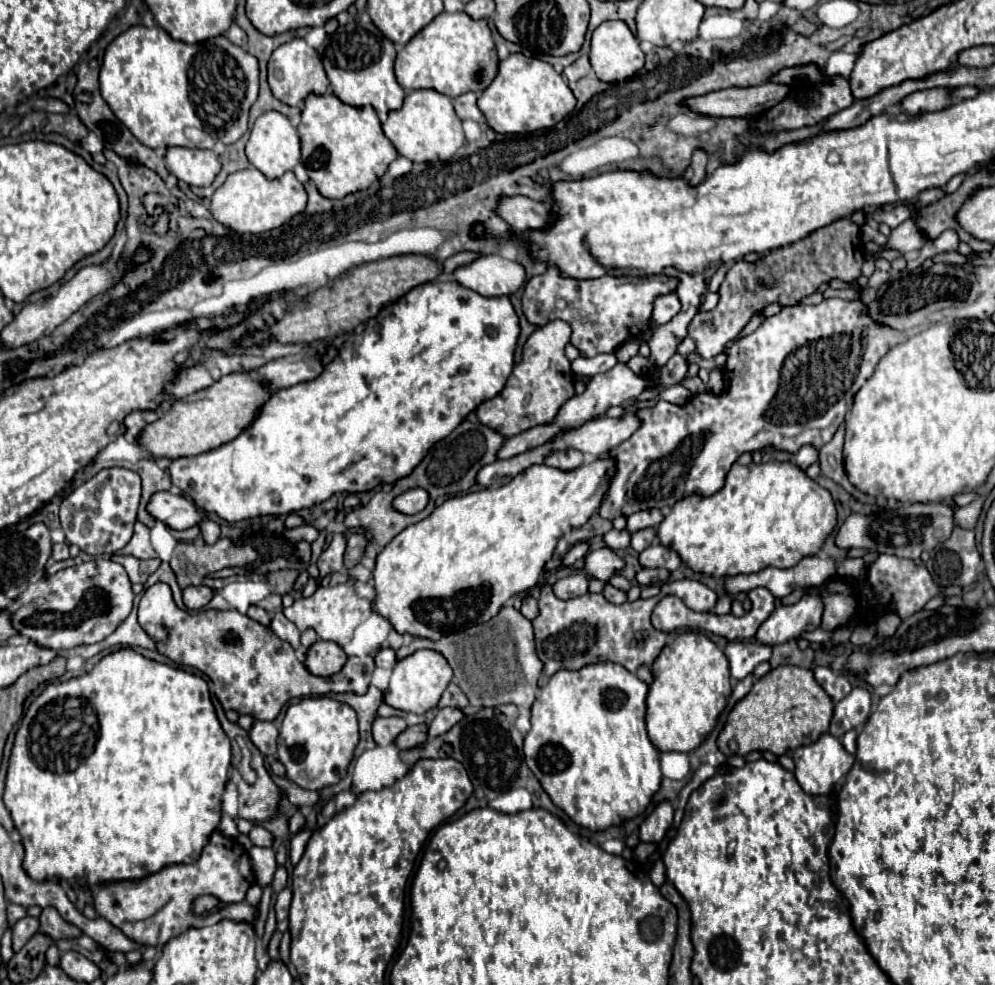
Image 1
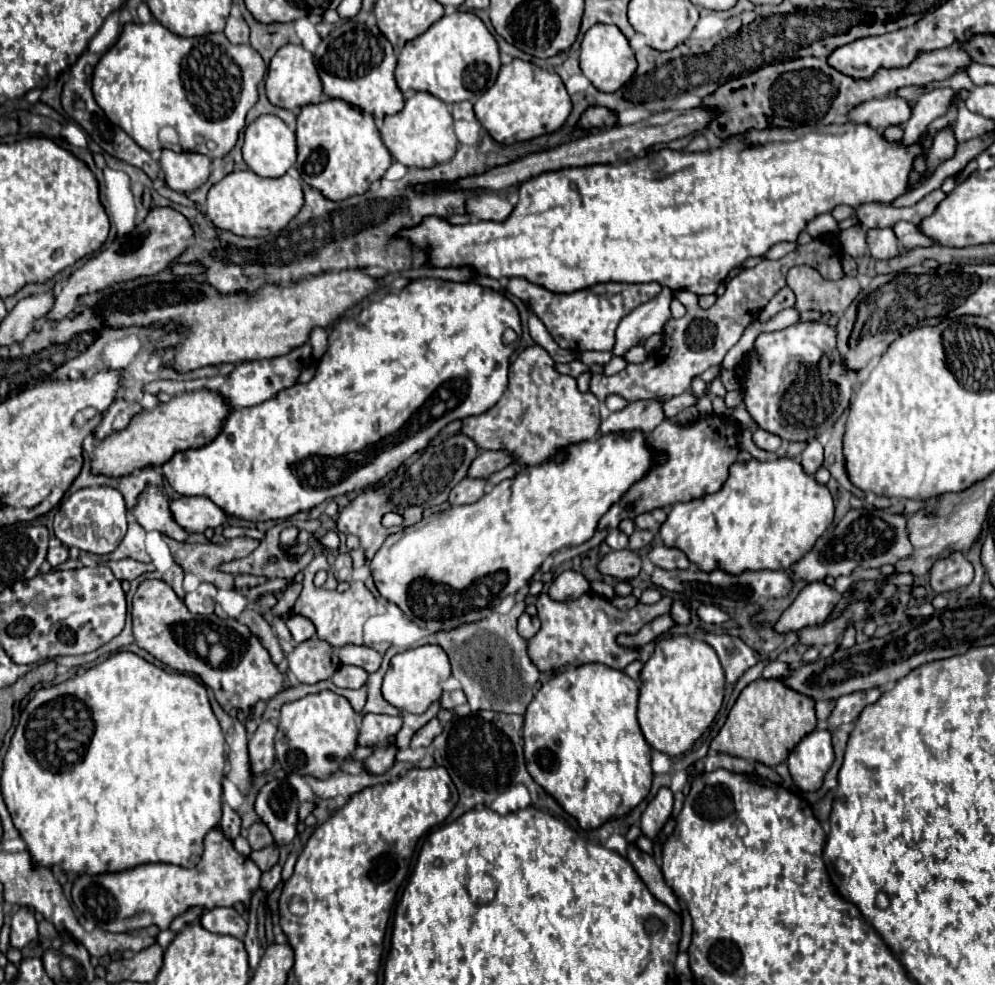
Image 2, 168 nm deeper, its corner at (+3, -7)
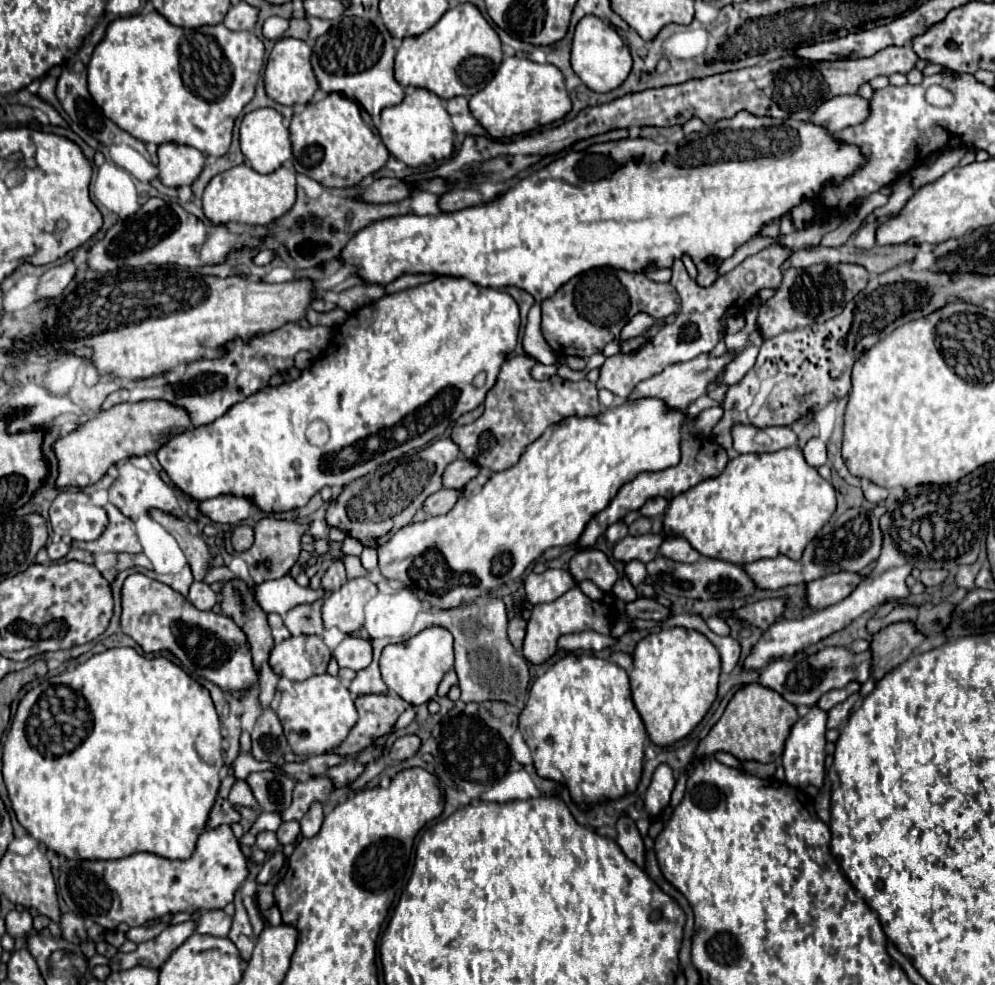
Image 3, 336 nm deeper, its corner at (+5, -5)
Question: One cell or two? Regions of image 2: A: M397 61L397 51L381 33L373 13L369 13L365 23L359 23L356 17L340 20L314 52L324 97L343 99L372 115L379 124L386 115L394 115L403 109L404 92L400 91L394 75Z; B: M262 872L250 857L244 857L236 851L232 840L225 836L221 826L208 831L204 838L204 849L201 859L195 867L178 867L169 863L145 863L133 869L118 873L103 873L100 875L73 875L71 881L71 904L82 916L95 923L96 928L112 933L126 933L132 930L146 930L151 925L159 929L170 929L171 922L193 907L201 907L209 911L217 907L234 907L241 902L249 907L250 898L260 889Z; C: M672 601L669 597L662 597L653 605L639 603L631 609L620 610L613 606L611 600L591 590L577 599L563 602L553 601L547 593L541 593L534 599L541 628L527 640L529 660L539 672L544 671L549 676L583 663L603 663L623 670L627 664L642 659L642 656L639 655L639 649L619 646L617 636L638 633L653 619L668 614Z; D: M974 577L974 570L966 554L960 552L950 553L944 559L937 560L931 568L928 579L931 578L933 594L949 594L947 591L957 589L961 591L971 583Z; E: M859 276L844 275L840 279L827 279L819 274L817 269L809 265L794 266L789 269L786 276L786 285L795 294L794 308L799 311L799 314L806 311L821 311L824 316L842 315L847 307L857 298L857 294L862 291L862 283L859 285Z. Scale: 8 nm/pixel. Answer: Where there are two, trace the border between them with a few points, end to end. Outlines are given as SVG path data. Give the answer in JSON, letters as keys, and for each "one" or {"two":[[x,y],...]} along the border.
{"A":"one","B":"one","C":"one","D":"one","E":"one"}

